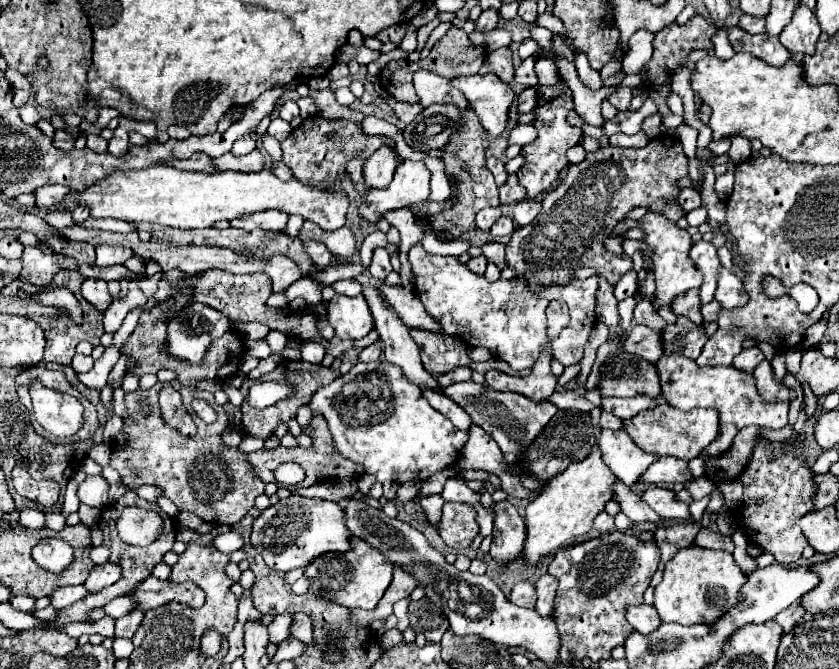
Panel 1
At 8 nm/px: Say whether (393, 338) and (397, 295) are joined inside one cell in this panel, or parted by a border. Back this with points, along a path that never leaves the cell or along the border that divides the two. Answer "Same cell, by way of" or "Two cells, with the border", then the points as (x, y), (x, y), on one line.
Two cells, with the border (378, 287), (385, 296), (387, 305), (392, 307), (392, 310), (396, 311), (400, 320), (411, 329)

